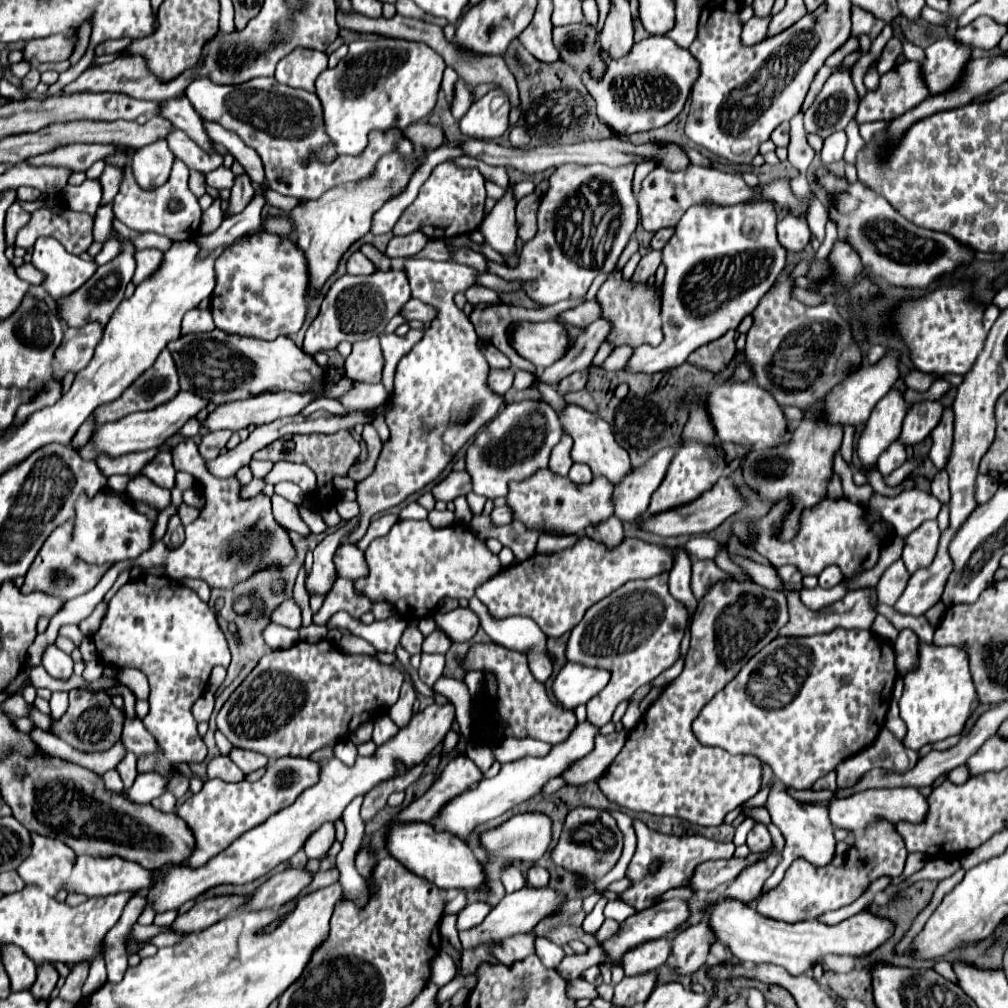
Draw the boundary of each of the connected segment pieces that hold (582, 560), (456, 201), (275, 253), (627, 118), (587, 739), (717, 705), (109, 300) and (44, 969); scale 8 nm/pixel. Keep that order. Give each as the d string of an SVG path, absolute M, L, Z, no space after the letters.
M581 535L573 547L567 547L559 553L551 553L551 555L537 553L535 557L531 555L529 559L525 559L521 563L515 563L515 565L501 569L489 581L479 585L475 589L475 595L479 597L479 601L483 605L487 605L489 615L493 619L505 619L511 615L525 615L525 617L531 617L547 637L561 637L563 633L571 631L583 619L585 611L591 605L595 605L597 601L601 601L605 595L611 595L615 589L619 589L627 581L649 579L649 575L659 575L663 571L669 571L671 567L673 567L673 553L669 549L645 543L641 539L625 537L617 547L605 547L599 541L595 541L587 535Z
M453 161L437 165L429 179L421 185L417 199L403 211L393 227L393 235L409 235L423 231L429 239L445 239L451 235L469 235L479 229L485 219L485 179L477 169L457 167Z
M255 235L251 243L237 239L219 263L215 263L217 285L211 295L215 327L235 335L275 339L301 329L307 313L307 265L303 251L293 243L279 243L271 235Z
M647 37L633 43L631 51L621 59L611 59L607 51L599 51L605 63L605 73L595 79L587 71L581 73L581 81L595 99L597 117L619 135L633 135L649 129L657 129L673 121L697 79L699 63L691 59L691 53L679 47L669 37Z
M583 721L583 723L575 725L575 729L567 737L567 741L555 745L545 757L523 757L523 759L517 759L511 763L503 763L501 771L493 779L483 779L483 783L479 783L471 791L449 801L443 807L443 811L439 813L437 821L433 821L433 827L437 827L437 831L451 831L451 835L459 835L461 839L467 839L475 825L495 819L495 817L503 815L505 811L509 811L513 805L519 805L519 803L527 801L529 797L537 795L549 779L563 775L575 761L589 755L593 751L597 733L599 733L599 727L595 727L589 721Z
M837 627L827 635L777 637L701 709L691 729L703 745L721 747L731 755L753 755L767 763L785 787L811 789L819 777L875 741L885 723L895 677L893 647L871 631Z
M123 243L123 253L113 259L111 263L107 265L101 265L95 275L79 289L79 291L73 291L73 295L69 297L63 297L59 303L57 303L57 311L59 311L59 317L67 323L67 327L73 327L73 329L79 329L83 327L85 323L101 323L103 327L107 325L109 317L113 315L113 311L117 309L117 305L123 301L123 293L125 293L125 287L127 283L131 281L133 277L133 271L135 271L135 259L133 259L133 245L131 243Z
M41 963L39 965L39 975L37 981L31 985L31 993L35 999L49 999L51 991L55 989L55 983L59 979L57 969L53 967L53 963Z

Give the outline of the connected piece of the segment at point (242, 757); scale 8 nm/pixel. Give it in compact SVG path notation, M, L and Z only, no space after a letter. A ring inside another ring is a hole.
M233 749L231 751L231 759L245 775L267 765L267 757L265 755L259 755L255 751L245 751L245 749Z

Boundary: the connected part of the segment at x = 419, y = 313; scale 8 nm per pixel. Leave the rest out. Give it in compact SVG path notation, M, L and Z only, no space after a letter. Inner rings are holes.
M409 299L401 311L401 315L407 319L407 321L423 321L423 323L431 323L431 319L437 317L437 309L419 301L419 299Z

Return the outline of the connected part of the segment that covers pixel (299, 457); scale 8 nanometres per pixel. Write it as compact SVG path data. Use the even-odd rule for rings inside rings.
M337 431L335 435L327 435L327 437L325 435L291 435L291 437L271 443L263 451L255 453L255 459L269 459L275 463L285 459L291 463L303 463L303 465L311 467L313 473L317 475L317 491L313 493L313 503L319 507L319 511L337 505L339 493L331 481L337 475L345 477L357 457L359 457L359 443L347 431Z

